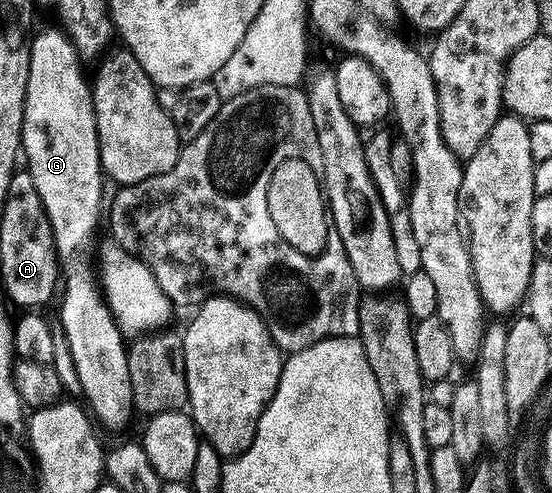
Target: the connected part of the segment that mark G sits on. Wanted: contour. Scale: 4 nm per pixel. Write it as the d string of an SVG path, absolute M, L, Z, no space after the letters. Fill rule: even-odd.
M54 28L55 30L43 30L34 35L31 40L31 59L29 60L29 84L25 88L25 116L23 117L23 149L22 157L25 159L25 170L33 176L33 186L37 188L37 194L41 196L41 202L47 213L49 224L55 233L55 253L60 259L65 262L65 277L61 282L61 298L63 294L63 303L59 306L59 322L63 325L62 337L67 343L69 352L73 356L73 364L77 368L77 378L79 387L82 393L87 393L87 400L90 411L100 423L104 422L107 426L123 426L130 420L133 415L133 403L131 401L131 381L129 380L129 360L127 359L128 343L125 341L125 335L119 329L115 322L115 317L111 315L111 310L107 306L106 300L103 299L102 289L97 281L96 273L87 264L86 260L79 258L91 246L91 237L95 234L95 229L99 226L99 209L104 209L103 190L105 185L105 175L103 173L103 165L99 159L99 137L97 136L97 124L95 123L95 100L93 97L92 87L89 85L89 78L83 75L84 63L81 61L79 51L71 42L71 37L68 36L66 30L62 28Z

